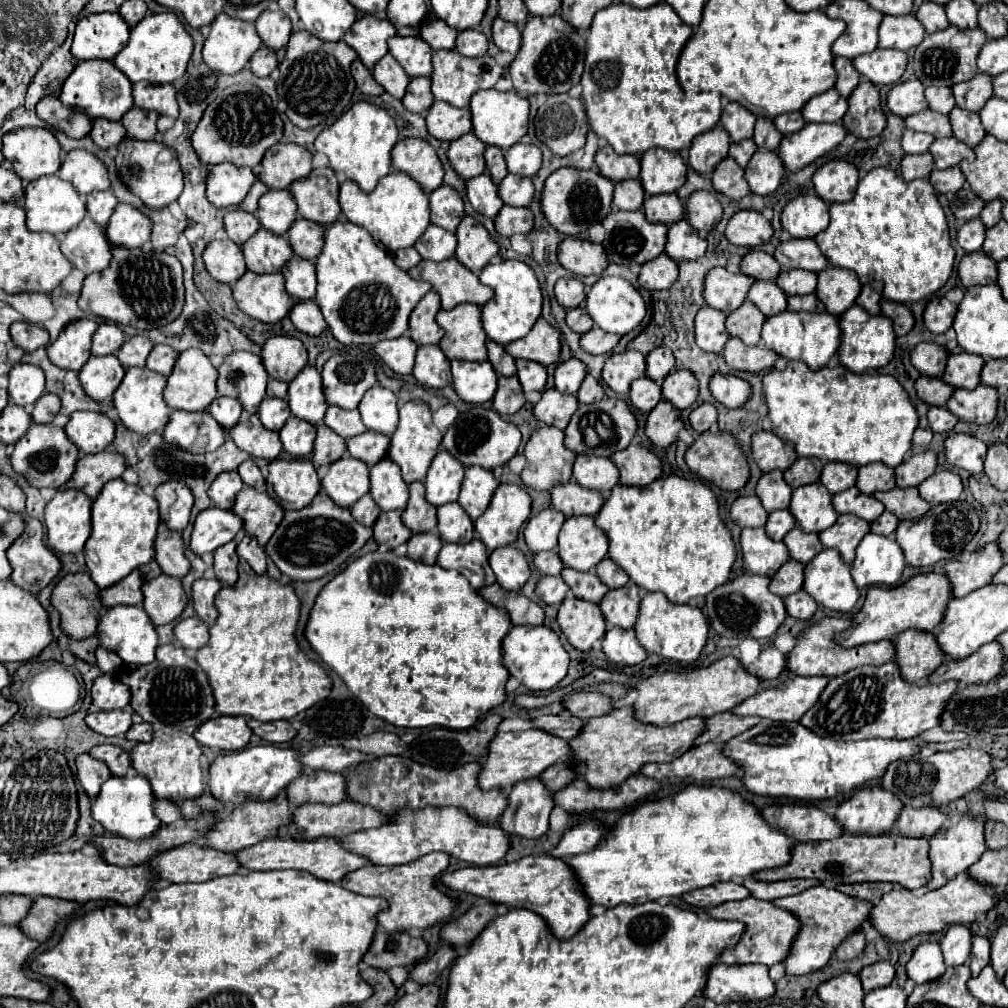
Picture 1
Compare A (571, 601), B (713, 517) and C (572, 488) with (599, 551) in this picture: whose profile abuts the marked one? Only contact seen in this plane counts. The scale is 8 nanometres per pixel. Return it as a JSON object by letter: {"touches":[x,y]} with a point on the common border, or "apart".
{"A":"apart","B":{"touches":[603,533]},"C":{"touches":[581,514]}}

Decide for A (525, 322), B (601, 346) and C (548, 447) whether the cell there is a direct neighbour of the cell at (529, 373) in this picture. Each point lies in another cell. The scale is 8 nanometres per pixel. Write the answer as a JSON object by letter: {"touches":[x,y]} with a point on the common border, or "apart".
{"A":"apart","B":"apart","C":"apart"}

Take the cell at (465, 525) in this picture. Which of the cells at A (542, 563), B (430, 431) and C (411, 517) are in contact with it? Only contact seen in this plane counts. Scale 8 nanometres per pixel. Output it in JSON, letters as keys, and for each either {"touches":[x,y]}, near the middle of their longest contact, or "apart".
{"A":"apart","B":"apart","C":{"touches":[437,520]}}

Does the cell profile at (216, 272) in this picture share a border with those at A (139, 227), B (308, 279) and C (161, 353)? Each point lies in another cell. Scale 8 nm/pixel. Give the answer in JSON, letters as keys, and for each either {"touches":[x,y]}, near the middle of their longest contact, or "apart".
{"A":"apart","B":"apart","C":"apart"}

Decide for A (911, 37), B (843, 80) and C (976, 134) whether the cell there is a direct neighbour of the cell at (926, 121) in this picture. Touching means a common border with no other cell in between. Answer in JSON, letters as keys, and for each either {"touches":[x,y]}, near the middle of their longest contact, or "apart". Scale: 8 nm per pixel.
{"A":"apart","B":"apart","C":{"touches":[950,122]}}

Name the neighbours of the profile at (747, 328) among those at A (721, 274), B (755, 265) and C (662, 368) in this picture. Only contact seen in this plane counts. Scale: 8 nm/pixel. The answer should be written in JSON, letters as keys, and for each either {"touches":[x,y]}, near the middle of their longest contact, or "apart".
{"A":{"touches":[736,308]},"B":"apart","C":"apart"}

